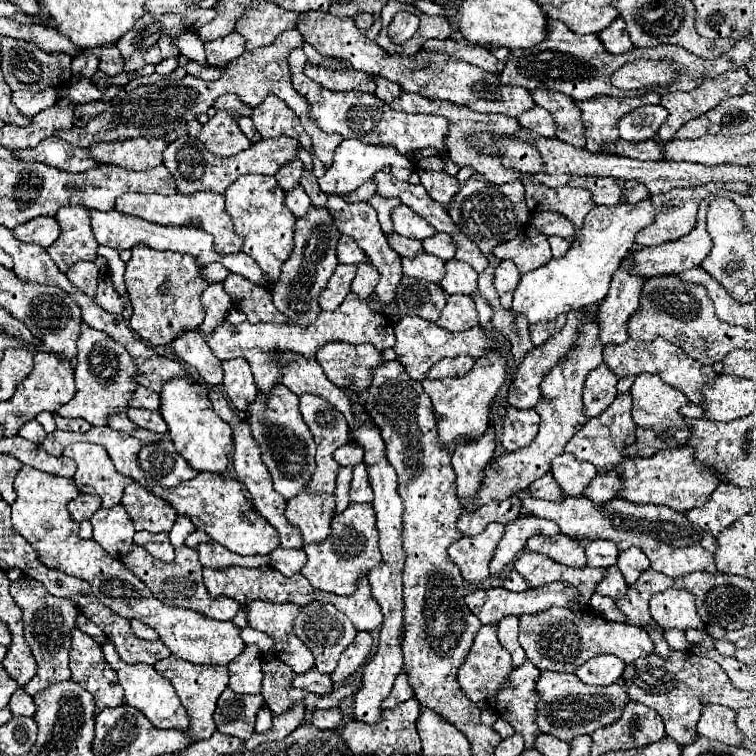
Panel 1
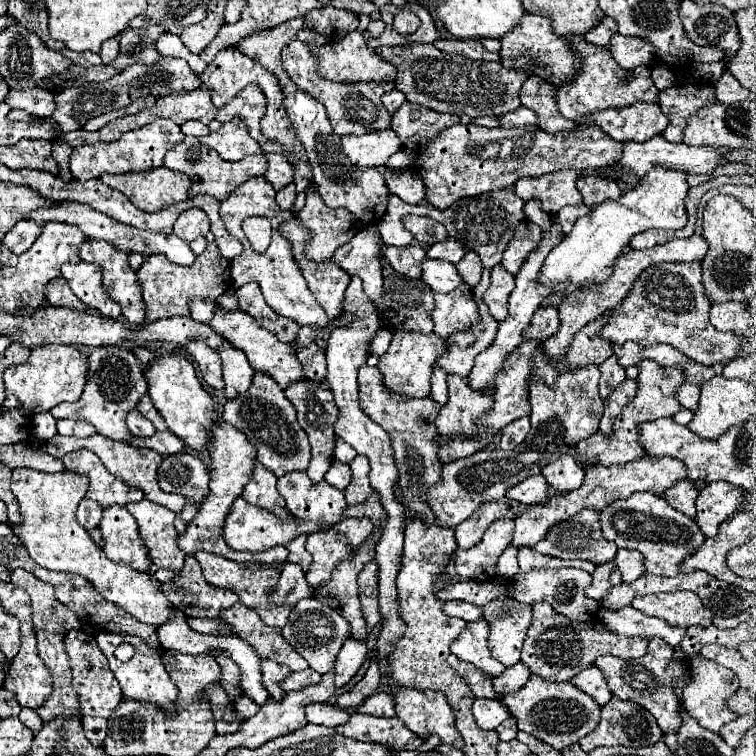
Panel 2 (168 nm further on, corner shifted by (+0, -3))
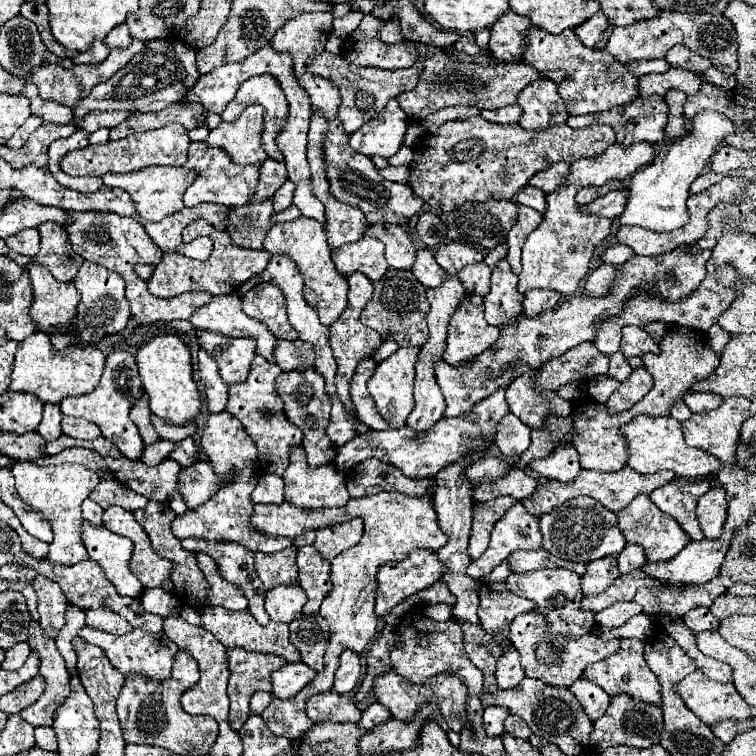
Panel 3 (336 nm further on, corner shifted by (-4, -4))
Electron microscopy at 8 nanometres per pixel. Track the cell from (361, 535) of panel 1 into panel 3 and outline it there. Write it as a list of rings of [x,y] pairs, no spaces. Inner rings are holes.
[[[357,517],[347,523],[341,523],[339,527],[319,529],[313,547],[321,553],[323,559],[331,561],[341,551],[357,545],[361,539],[361,533],[363,533],[363,521]]]

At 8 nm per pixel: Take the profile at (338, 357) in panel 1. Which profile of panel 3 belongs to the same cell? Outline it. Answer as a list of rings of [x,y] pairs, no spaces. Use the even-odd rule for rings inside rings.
[[[279,339],[275,347],[275,359],[283,371],[305,371],[315,367],[315,351],[311,343],[305,343],[301,339],[297,341]]]

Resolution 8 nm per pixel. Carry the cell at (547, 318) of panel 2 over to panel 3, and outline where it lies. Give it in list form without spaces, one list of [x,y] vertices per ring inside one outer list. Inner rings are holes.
[[[543,289],[529,291],[525,295],[525,299],[523,299],[523,313],[529,319],[535,319],[543,311],[555,309],[557,307],[557,301],[559,301],[559,295],[555,295],[555,291],[543,291]]]

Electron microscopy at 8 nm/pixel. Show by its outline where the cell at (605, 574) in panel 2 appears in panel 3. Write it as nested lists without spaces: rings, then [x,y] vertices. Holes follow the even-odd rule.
[[[603,557],[597,561],[587,563],[587,573],[581,577],[583,593],[585,595],[597,595],[603,593],[615,579],[619,577],[617,559],[615,557]]]

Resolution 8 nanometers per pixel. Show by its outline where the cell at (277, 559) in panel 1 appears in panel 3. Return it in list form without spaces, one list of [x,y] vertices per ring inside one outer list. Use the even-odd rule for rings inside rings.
[[[277,585],[265,593],[265,609],[273,621],[291,623],[291,619],[301,615],[307,595],[299,585]]]

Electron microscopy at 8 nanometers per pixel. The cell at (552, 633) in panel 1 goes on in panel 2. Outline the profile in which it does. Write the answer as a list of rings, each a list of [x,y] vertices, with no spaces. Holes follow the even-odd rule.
[[[547,602],[533,604],[533,622],[527,630],[527,638],[525,638],[523,650],[521,650],[521,662],[531,670],[531,674],[541,676],[545,680],[553,680],[553,682],[569,682],[575,674],[579,674],[581,670],[591,666],[599,656],[605,656],[605,654],[611,654],[617,658],[639,658],[639,656],[647,654],[647,640],[645,638],[621,638],[621,636],[609,632],[599,620],[571,622],[569,618],[563,618],[561,614],[557,614]]]

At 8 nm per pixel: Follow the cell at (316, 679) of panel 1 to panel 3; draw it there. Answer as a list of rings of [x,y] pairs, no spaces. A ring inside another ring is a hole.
[[[287,663],[273,675],[273,685],[275,685],[273,695],[279,699],[291,699],[299,693],[299,689],[303,689],[315,677],[317,673],[305,663]]]

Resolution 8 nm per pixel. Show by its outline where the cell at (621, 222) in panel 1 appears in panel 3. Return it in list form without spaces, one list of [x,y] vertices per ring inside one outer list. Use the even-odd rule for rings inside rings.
[[[701,111],[699,115],[695,115],[691,133],[687,133],[683,139],[665,143],[659,155],[655,157],[655,161],[651,165],[645,165],[631,177],[625,209],[613,221],[617,225],[639,225],[659,233],[669,233],[685,227],[689,223],[689,211],[685,205],[685,201],[689,199],[689,185],[701,175],[715,147],[731,131],[733,131],[733,123],[721,113]]]

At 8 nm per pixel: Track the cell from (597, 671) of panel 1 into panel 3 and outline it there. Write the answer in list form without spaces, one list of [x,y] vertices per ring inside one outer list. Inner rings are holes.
[[[585,677],[577,679],[577,681],[569,687],[569,691],[579,699],[579,703],[585,707],[587,715],[589,715],[593,721],[599,719],[599,717],[607,711],[609,703],[611,703],[611,697],[609,697],[599,685],[593,683],[591,679],[585,679]]]

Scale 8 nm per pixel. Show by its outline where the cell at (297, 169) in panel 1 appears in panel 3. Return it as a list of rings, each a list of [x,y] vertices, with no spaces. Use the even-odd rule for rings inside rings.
[[[267,159],[261,165],[261,177],[259,177],[259,187],[253,195],[251,201],[259,201],[259,199],[267,199],[273,197],[275,191],[287,181],[287,169],[281,161],[275,159]]]

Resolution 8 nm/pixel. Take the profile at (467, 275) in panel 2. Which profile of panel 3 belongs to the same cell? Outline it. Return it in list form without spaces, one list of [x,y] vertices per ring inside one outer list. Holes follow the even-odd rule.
[[[485,261],[463,267],[457,273],[457,277],[463,281],[463,285],[467,287],[469,295],[487,295],[489,279],[491,279],[491,269],[487,267]]]

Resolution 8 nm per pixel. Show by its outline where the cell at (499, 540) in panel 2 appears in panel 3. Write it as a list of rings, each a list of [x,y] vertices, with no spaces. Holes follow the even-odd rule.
[[[517,501],[507,515],[493,527],[487,551],[471,561],[467,575],[473,579],[485,579],[503,559],[517,549],[539,549],[541,531],[539,521],[527,513],[521,501]]]

